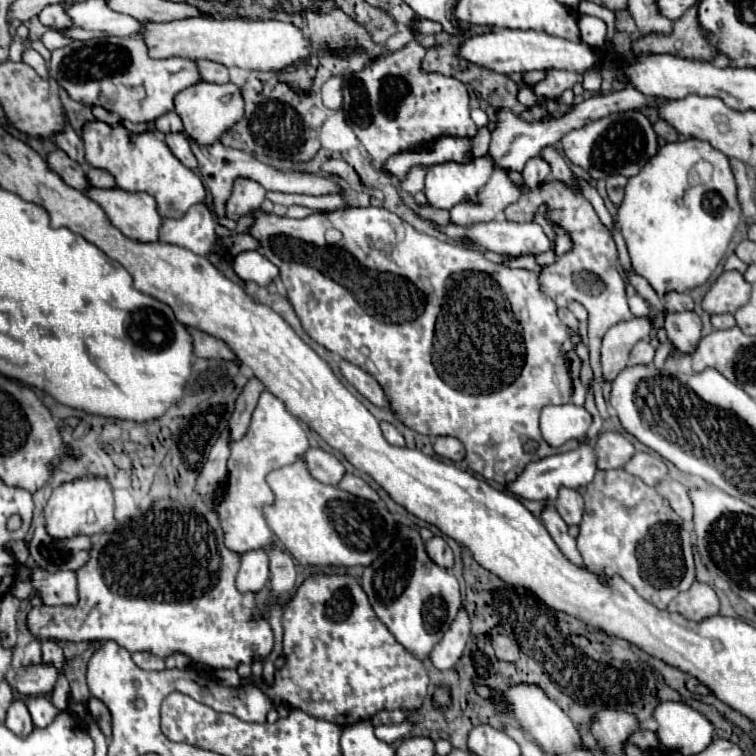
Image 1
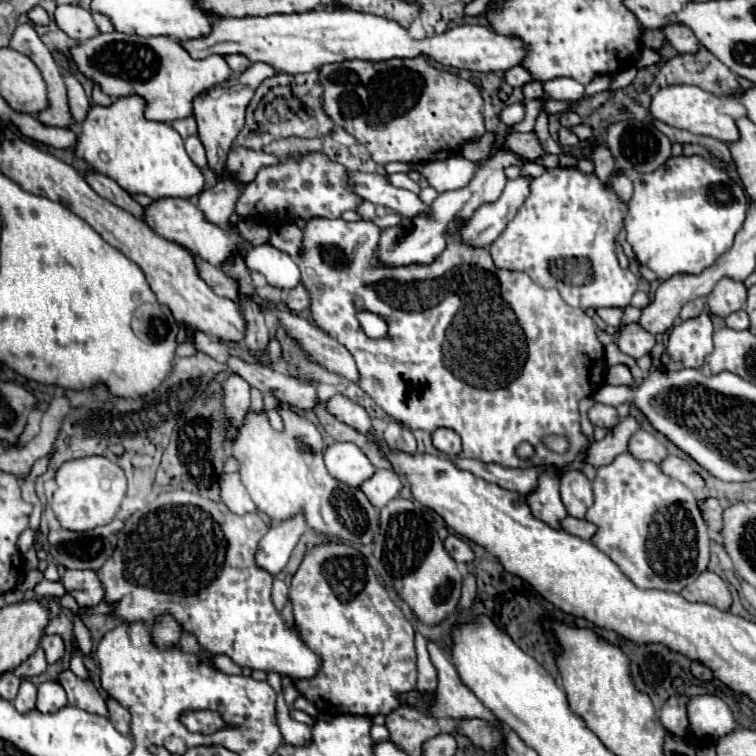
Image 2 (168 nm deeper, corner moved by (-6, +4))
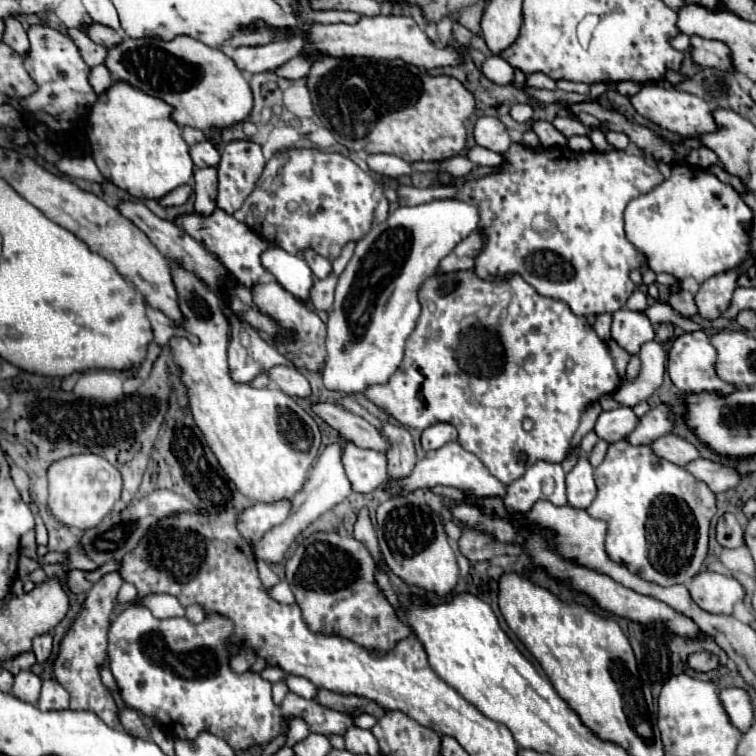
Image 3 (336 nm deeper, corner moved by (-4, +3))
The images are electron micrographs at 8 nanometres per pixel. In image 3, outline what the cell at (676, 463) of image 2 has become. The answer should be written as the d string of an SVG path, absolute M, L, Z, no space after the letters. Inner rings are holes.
M697 458L695 462L689 462L687 466L683 466L689 474L693 474L695 478L699 478L701 482L705 482L709 486L711 492L725 492L729 488L735 488L739 484L739 474L727 466L709 462L709 460L701 460Z

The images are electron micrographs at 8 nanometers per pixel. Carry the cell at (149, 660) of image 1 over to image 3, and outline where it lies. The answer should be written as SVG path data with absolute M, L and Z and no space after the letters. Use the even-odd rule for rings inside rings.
M151 594L147 598L141 600L143 606L147 606L155 616L159 618L167 618L167 616L183 616L185 610L181 608L181 604L177 602L177 598L169 596L169 594Z

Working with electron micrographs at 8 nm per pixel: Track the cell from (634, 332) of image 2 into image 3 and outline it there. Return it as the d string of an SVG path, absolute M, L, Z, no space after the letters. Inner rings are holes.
M617 310L613 312L611 338L629 354L639 354L645 342L651 342L655 336L651 322L641 312Z

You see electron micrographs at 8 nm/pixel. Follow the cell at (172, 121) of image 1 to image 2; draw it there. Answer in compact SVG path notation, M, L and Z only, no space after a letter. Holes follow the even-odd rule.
M193 117L173 121L171 125L173 125L173 129L175 129L177 133L181 133L181 137L183 137L183 139L187 139L187 137L191 137L191 135L197 135L197 123L195 123L195 119L193 119Z

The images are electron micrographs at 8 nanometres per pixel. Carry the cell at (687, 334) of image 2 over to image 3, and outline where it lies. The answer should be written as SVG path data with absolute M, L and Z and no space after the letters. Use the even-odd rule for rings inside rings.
M703 330L695 332L685 332L673 340L673 346L669 350L669 376L673 384L683 390L683 392L719 392L719 394L729 394L735 390L733 384L727 384L717 378L715 374L715 348L709 342L709 336Z

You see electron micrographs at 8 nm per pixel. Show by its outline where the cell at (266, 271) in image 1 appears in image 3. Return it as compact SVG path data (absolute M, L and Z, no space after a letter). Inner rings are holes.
M269 246L261 254L261 266L269 270L289 294L307 302L309 288L313 284L313 272L303 258L297 254L287 254L279 246Z

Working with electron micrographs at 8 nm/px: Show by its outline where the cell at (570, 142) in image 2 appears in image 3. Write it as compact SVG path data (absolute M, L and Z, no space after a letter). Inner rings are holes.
M539 120L539 122L535 122L533 130L537 132L537 136L539 136L539 140L541 140L541 144L545 148L551 148L551 146L567 146L567 138L559 130L555 130L555 126L551 122Z

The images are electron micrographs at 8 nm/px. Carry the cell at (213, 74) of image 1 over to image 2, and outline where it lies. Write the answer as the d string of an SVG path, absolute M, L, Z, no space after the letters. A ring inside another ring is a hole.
M241 53L227 55L225 59L227 59L227 63L229 63L229 67L231 67L231 71L233 71L235 75L241 75L247 67L251 67L251 65L253 65L253 63L249 61L249 57L245 57L245 55L241 55Z

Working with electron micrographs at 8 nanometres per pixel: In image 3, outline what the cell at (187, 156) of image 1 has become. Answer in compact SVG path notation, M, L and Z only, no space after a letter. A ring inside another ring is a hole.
M209 140L205 142L197 142L195 146L189 146L189 154L191 160L195 162L197 168L205 168L205 166L217 166L219 164L219 152L213 148L213 144Z

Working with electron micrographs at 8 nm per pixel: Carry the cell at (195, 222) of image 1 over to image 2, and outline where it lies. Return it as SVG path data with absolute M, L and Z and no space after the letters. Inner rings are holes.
M233 175L219 177L217 185L203 191L197 199L197 205L201 205L201 211L209 221L217 221L217 225L225 225L229 217L235 213L237 199L241 197L245 189L245 183L237 181Z

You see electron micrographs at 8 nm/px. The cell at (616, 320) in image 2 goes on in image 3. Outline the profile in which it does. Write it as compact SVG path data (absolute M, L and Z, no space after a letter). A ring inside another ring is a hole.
M655 302L653 306L647 306L647 308L643 310L643 314L647 314L647 318L649 318L649 322L651 322L653 326L657 326L659 322L671 322L673 326L679 326L679 328L683 328L685 332L691 332L691 330L701 328L701 326L697 326L693 320L689 320L689 318L681 316L679 312L671 310L669 302Z

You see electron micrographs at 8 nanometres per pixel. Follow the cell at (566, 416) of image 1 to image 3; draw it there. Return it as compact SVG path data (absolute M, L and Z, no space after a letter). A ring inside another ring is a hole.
M619 406L609 412L601 412L595 422L595 432L599 438L607 442L619 442L623 440L637 424L637 416L629 406Z

